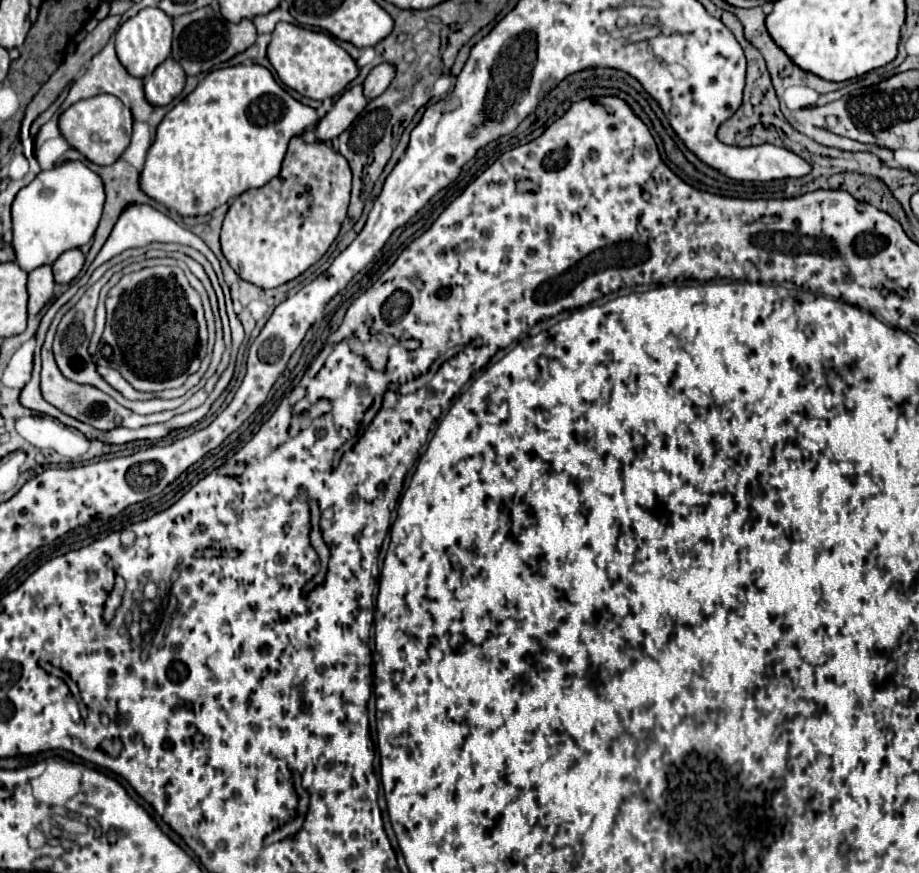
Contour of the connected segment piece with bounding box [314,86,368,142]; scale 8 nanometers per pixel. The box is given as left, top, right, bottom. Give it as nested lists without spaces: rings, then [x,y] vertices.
[[[354,86],[346,90],[336,102],[334,108],[318,122],[316,126],[316,140],[318,142],[328,142],[338,138],[352,122],[354,118],[364,110],[368,104],[368,98],[362,94],[362,86]]]

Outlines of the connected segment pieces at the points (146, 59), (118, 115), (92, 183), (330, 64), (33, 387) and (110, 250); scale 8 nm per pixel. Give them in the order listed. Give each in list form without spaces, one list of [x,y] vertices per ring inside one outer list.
[[[144,8],[134,18],[128,18],[116,32],[116,54],[122,66],[136,78],[146,78],[170,56],[172,18],[160,8]]]
[[[98,94],[72,104],[60,116],[60,132],[66,142],[94,164],[114,164],[130,144],[133,117],[131,110],[112,94]]]
[[[70,160],[52,170],[40,172],[16,194],[12,204],[12,246],[20,268],[32,272],[44,264],[54,264],[62,252],[88,244],[98,228],[104,200],[102,178],[80,160]]]
[[[280,22],[272,32],[272,42],[268,46],[268,58],[274,66],[278,78],[290,86],[292,90],[308,96],[312,100],[324,100],[338,96],[360,72],[356,60],[340,48],[332,36],[326,32],[310,30],[304,26],[294,26],[288,22]]]
[[[38,330],[38,346],[36,346],[36,354],[34,354],[34,372],[32,372],[32,380],[22,388],[20,392],[20,404],[24,408],[30,408],[34,412],[40,412],[40,414],[46,414],[46,416],[52,416],[56,420],[60,420],[62,424],[66,426],[74,426],[78,420],[62,414],[58,408],[54,408],[52,404],[48,404],[44,398],[42,398],[42,392],[40,392],[40,348],[42,348],[42,340],[44,340],[44,330]]]
[[[132,204],[132,206],[128,206],[122,214],[120,214],[120,218],[118,218],[118,222],[116,222],[116,226],[114,226],[114,230],[112,230],[112,234],[110,234],[110,238],[106,240],[106,244],[104,244],[104,248],[98,252],[98,256],[96,256],[96,260],[92,262],[92,266],[90,268],[96,268],[96,266],[100,266],[100,264],[104,264],[106,260],[110,260],[112,256],[116,256],[116,254],[122,254],[124,250],[130,250],[130,248],[140,248],[140,246],[148,246],[150,242],[176,242],[176,244],[186,244],[186,246],[192,246],[192,248],[196,248],[196,250],[200,250],[208,260],[210,260],[210,264],[214,266],[214,270],[216,270],[216,274],[220,276],[220,264],[218,264],[218,260],[216,260],[216,256],[212,254],[212,250],[196,236],[196,234],[192,234],[190,230],[186,230],[186,228],[182,228],[180,224],[176,224],[170,216],[166,216],[166,214],[162,214],[162,212],[158,212],[156,208],[152,208],[152,206],[148,206],[148,204]]]

